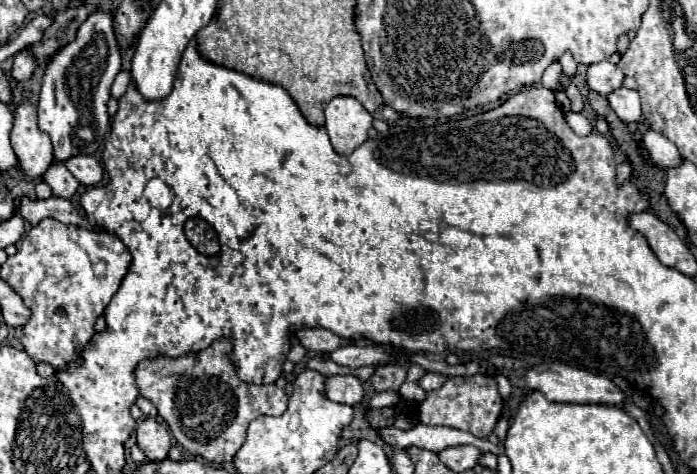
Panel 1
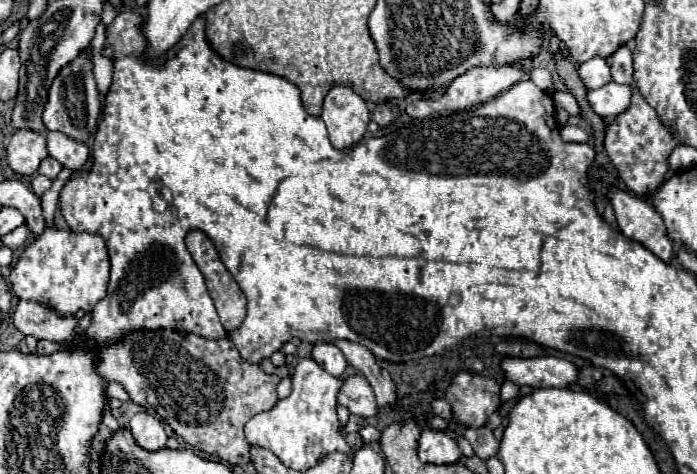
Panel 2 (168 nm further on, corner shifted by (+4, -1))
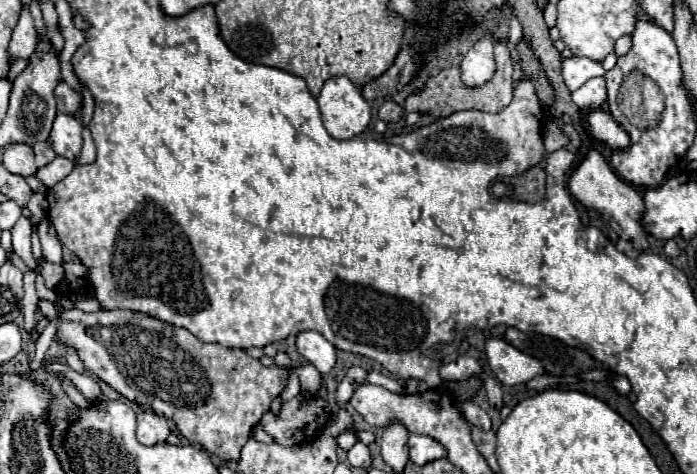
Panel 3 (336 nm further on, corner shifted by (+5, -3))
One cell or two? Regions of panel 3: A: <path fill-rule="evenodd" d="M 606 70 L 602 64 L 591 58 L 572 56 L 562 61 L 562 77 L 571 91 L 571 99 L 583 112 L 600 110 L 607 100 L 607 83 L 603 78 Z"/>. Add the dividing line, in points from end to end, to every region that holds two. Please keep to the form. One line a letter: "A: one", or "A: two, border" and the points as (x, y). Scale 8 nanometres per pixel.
A: two, border (602, 77), (591, 77), (571, 91)

